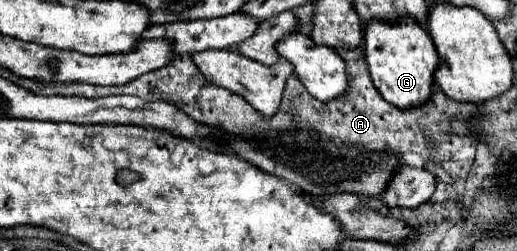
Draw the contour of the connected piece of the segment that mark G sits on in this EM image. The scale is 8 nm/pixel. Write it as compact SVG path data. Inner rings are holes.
M411 19L389 25L383 21L371 21L365 27L365 59L369 65L369 75L377 91L385 101L399 109L411 109L423 105L433 95L433 71L437 71L439 57L435 45L425 29Z

